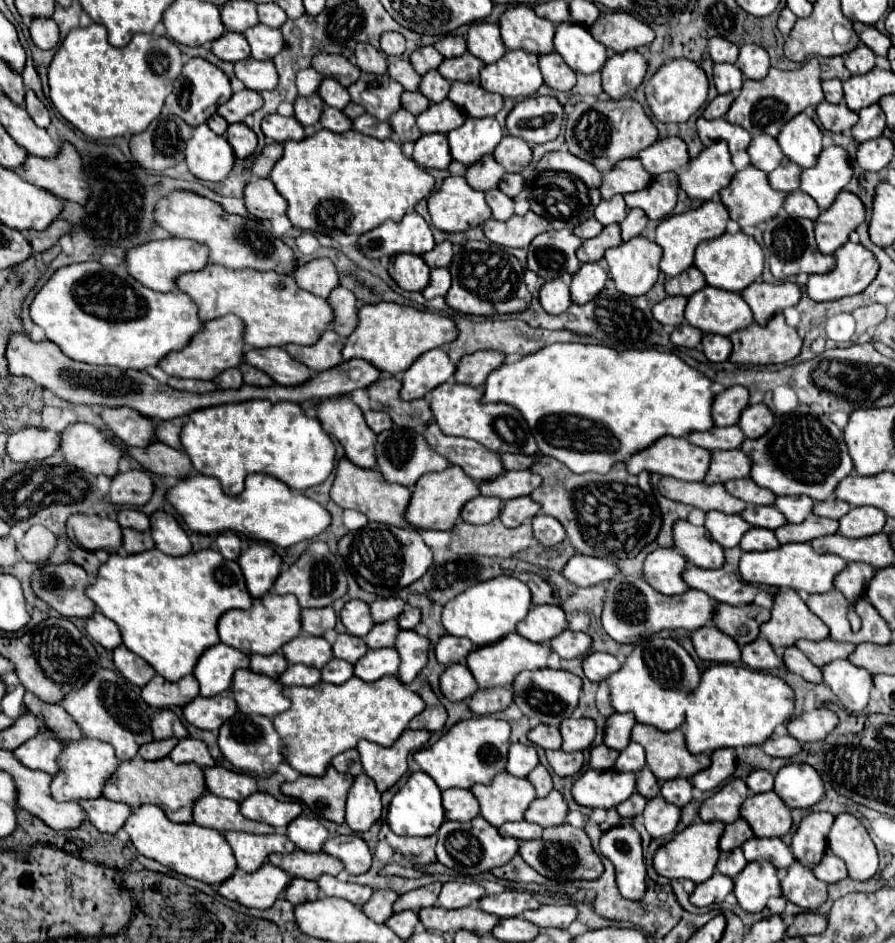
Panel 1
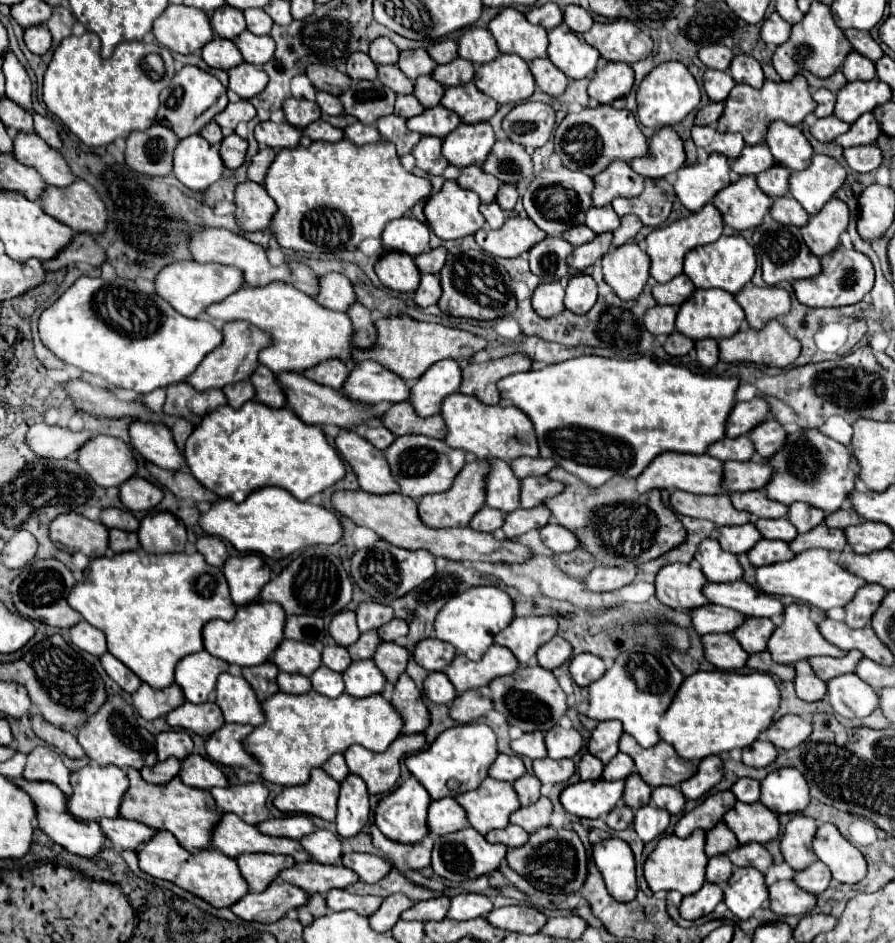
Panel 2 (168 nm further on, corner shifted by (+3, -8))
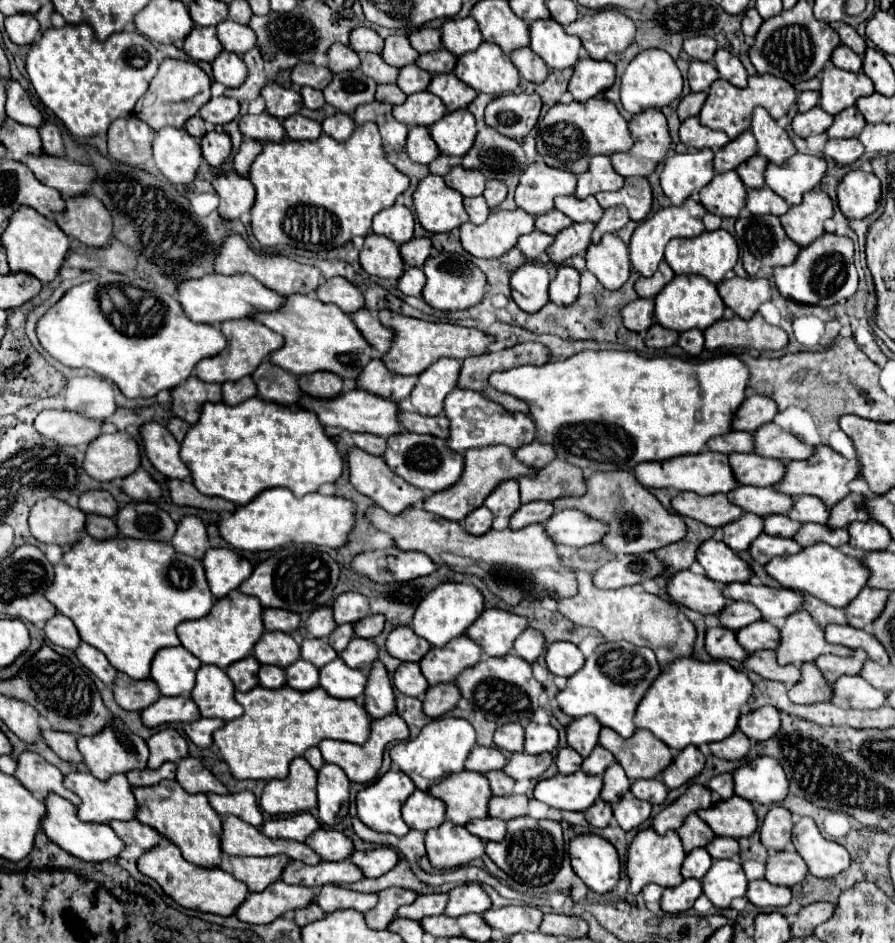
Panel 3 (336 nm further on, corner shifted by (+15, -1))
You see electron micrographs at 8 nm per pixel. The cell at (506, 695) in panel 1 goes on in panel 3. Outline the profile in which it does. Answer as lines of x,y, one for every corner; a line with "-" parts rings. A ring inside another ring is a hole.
454,682
436,684
436,686
430,686
426,690
426,696
424,696
424,702
422,702
422,710
424,710
426,716
438,718
444,712
452,710
458,704
458,700
460,700
460,692
458,692

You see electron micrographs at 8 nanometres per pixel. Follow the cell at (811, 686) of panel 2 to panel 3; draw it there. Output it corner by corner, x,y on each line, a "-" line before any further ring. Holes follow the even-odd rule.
804,664
802,666
802,680
800,684
796,684
790,692
788,692
790,700
794,704
816,704
816,702
826,702
832,700
832,684
828,684
822,676
822,672
818,670
818,666
812,664

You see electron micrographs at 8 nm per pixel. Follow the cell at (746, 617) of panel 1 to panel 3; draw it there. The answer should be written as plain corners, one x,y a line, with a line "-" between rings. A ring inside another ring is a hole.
760,620
756,624
750,624
748,628
742,628
738,632
738,640
740,640
740,646
746,648
748,652
776,650
780,644
780,630
770,622

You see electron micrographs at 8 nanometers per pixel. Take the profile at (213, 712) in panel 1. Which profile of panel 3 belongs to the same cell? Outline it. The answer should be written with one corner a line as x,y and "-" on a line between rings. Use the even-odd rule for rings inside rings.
160,696
152,706
142,710
142,724
148,728
172,722
192,722
196,718
200,718
200,712
190,696

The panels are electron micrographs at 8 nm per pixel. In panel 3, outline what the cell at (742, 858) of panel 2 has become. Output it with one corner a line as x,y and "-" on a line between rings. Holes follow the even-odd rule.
714,838
712,842
706,844
706,850
714,860
720,860
720,858
740,860
738,858
738,842
734,838

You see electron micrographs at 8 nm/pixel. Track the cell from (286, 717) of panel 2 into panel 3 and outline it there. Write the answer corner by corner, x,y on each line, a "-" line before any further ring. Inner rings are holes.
256,686
250,692
236,692
234,698
244,708
244,714
232,722
226,722
220,730
216,730
212,740
220,752
220,758
228,764
228,768
236,780
284,778
288,774
290,760
302,756
310,746
318,746
320,740
324,740
324,738
364,744
366,738
370,736
370,716
364,710
364,706
358,704
356,700
336,700
336,698
328,696
322,688
312,688
308,692
296,692
290,686
282,686
276,690

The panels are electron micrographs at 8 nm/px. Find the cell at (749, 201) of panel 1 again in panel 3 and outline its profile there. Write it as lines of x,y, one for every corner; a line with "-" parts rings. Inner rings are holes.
730,170
724,174
716,174
700,190
700,202
712,214
736,218
740,208
746,204
746,192
748,190
744,188
740,176

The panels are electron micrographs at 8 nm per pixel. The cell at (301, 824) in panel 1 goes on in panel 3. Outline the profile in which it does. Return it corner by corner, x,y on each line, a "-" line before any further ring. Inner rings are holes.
320,828
316,830
316,834
312,834
306,844
316,850
316,854
322,860
346,860
352,856
354,852
354,844
348,836
344,836
338,830
328,830
328,828

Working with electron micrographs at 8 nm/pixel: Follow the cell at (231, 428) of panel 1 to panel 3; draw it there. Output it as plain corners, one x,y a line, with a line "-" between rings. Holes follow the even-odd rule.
260,398
228,406
206,402
198,424
194,424
180,452
192,472
192,482
206,496
218,496
238,506
252,502
260,492
276,486
290,488
298,498
326,482
336,482
344,460
334,440
324,432
318,416
310,410
292,410

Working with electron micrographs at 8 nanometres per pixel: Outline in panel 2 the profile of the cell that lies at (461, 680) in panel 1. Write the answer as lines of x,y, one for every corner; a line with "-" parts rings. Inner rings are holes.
430,673
424,681
424,693
438,705
450,705
458,697
456,687
444,673

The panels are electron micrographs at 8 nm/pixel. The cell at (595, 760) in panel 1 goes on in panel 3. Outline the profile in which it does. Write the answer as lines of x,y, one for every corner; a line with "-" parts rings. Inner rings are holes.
562,748
558,750
558,756
556,756
556,766
558,766
558,772
560,774
574,774
580,770
580,764
582,764
582,756
572,750
572,748

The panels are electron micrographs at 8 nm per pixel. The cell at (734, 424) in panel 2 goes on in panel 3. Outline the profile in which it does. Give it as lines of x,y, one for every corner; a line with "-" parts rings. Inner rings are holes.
748,396
744,400
744,404
742,404
742,408
736,412
734,430
756,432
760,426
772,422
776,412
778,412
778,406
776,406
776,402
772,398

